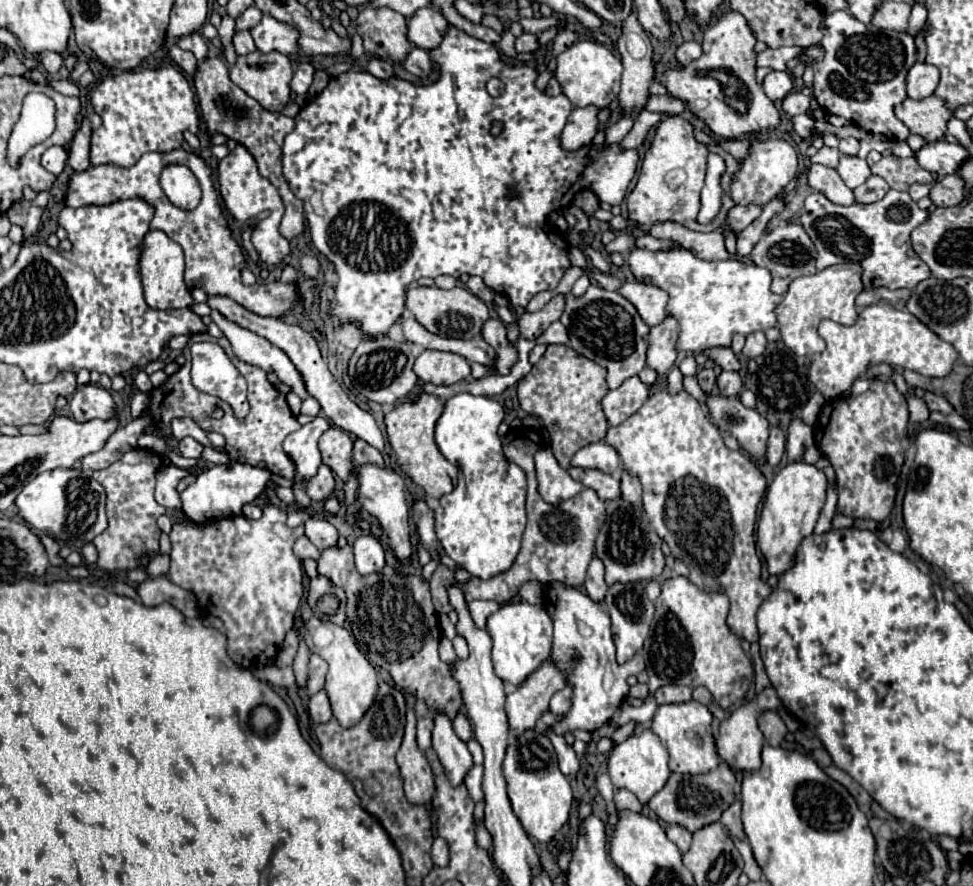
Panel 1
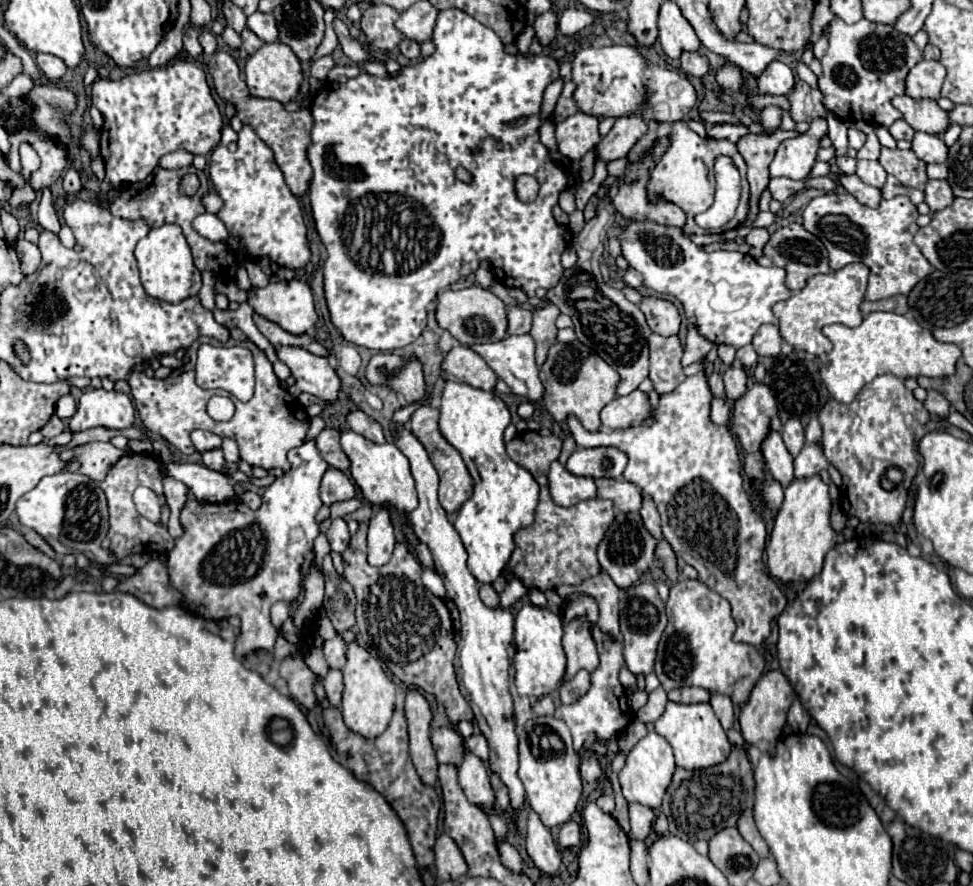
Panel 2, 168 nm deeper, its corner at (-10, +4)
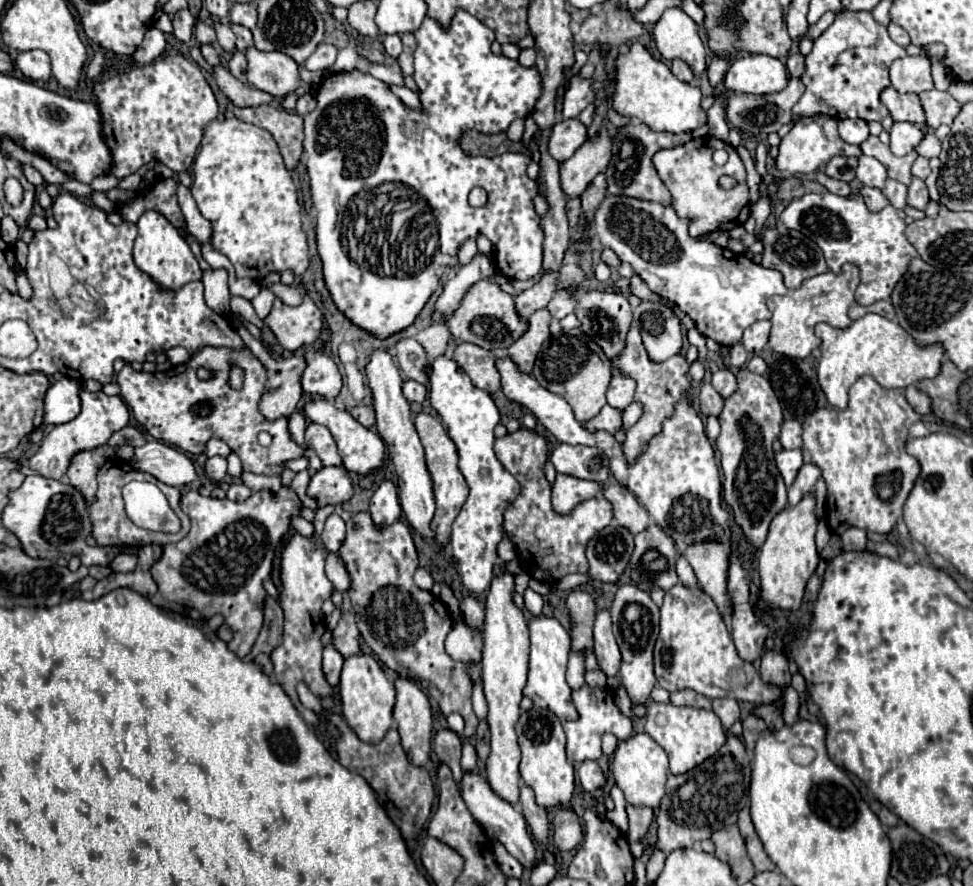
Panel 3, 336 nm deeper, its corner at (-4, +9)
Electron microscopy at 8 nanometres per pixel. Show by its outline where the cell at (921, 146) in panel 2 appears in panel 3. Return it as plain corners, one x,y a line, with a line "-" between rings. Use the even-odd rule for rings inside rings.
893,123
893,127
889,129
889,147
899,157
911,153
921,139
923,131
915,123

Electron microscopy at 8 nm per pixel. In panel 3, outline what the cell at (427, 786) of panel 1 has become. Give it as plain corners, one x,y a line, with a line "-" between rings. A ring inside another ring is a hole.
405,677
395,681
395,689
397,703
393,717
397,721
403,749
415,765
425,765
429,761
433,729
429,699
411,679

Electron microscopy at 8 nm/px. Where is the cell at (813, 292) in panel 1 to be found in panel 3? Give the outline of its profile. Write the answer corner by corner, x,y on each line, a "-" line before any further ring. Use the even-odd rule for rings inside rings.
845,265
839,275
827,271
817,277
807,279
799,289
789,291
787,295
775,295
767,299
767,307
773,313
771,317
771,335
769,335
769,347
785,357
805,359
811,355
813,349
819,347
819,339
813,333
815,323
827,321
831,327
845,329
851,325
851,319
847,315
851,303
855,301
855,289
859,285
859,269
855,265

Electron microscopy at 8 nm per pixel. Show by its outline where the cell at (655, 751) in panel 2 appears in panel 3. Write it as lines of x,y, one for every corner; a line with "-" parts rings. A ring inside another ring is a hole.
635,733
619,743
617,751
613,753
611,771
617,787
625,793
629,805
651,807
651,809
659,807
669,775
669,765
667,765
667,753
647,733

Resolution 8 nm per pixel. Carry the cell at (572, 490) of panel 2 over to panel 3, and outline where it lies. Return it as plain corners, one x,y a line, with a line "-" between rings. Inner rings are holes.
557,475
553,485
553,509
559,515
569,515
581,501
587,501
599,493
599,483
575,479
571,475

